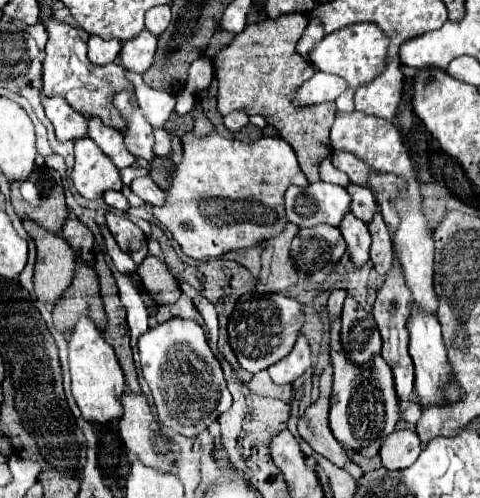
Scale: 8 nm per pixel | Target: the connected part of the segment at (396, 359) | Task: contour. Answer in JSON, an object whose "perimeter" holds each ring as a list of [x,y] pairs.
{"perimeter":[[[397,267],[395,273],[391,273],[387,277],[387,281],[383,283],[383,287],[377,293],[375,305],[373,305],[373,317],[375,323],[381,331],[383,337],[383,359],[389,363],[389,367],[393,369],[393,377],[395,377],[395,391],[399,395],[401,401],[411,401],[413,399],[413,379],[415,379],[415,369],[413,369],[413,361],[409,357],[407,351],[407,341],[409,341],[409,333],[407,333],[407,317],[409,317],[409,305],[411,305],[413,297],[411,291],[405,287],[405,279],[401,275],[401,269]]]}

